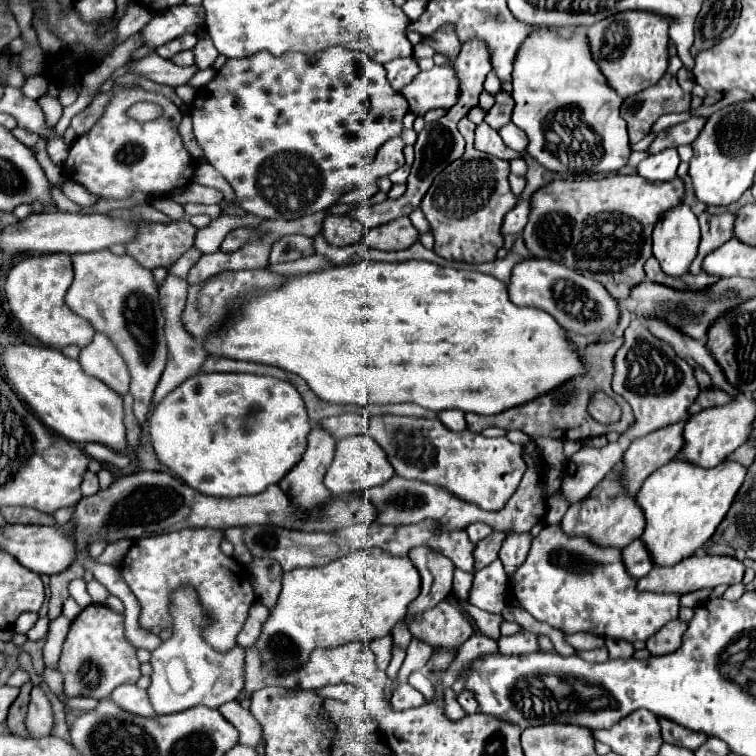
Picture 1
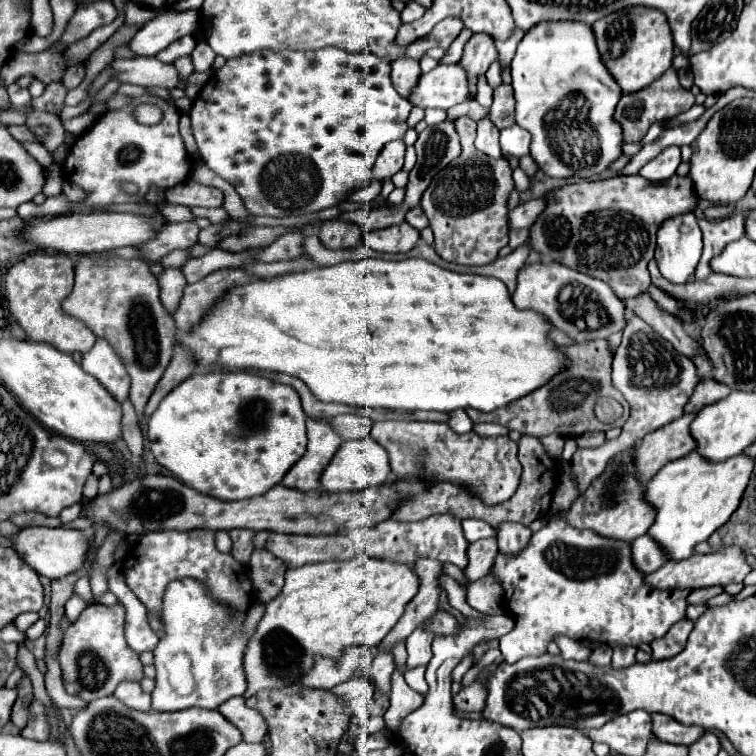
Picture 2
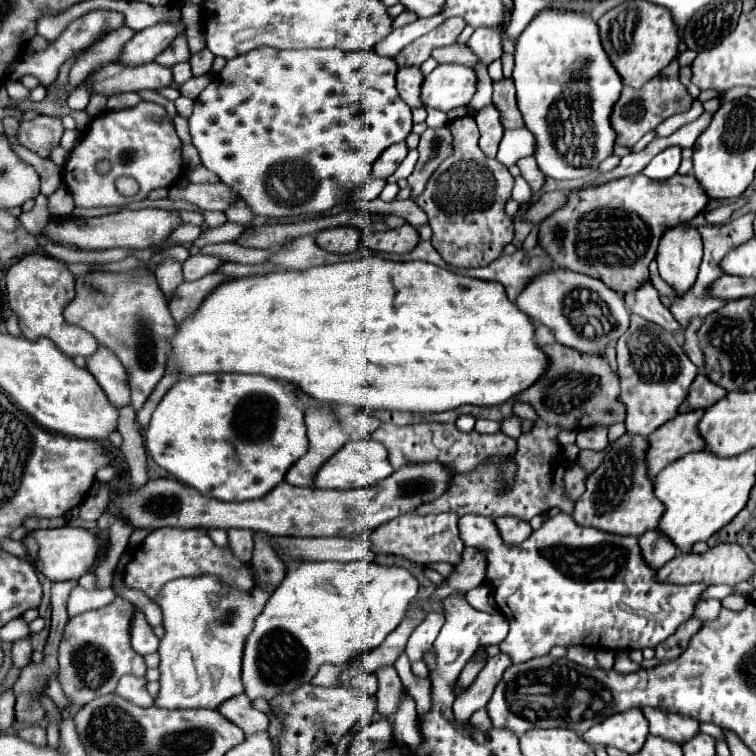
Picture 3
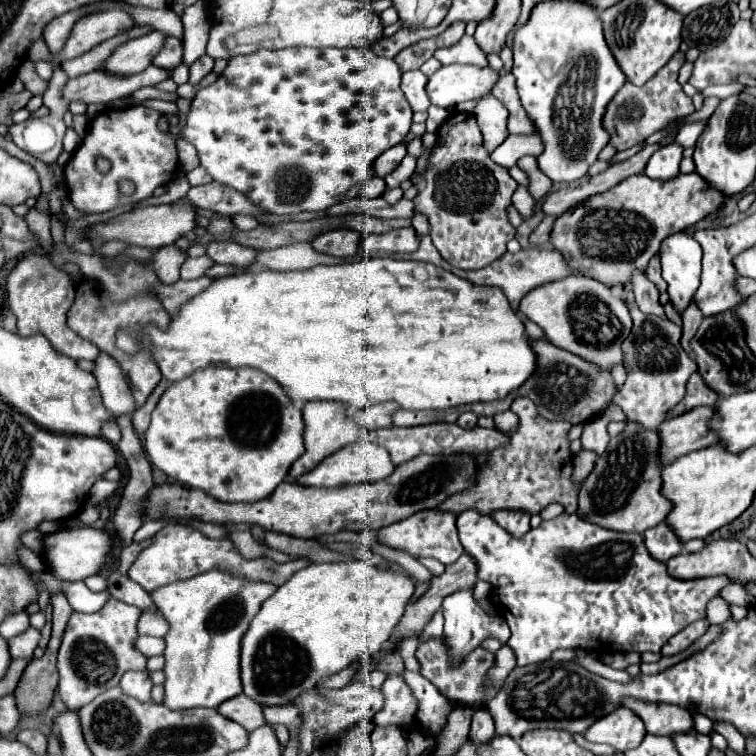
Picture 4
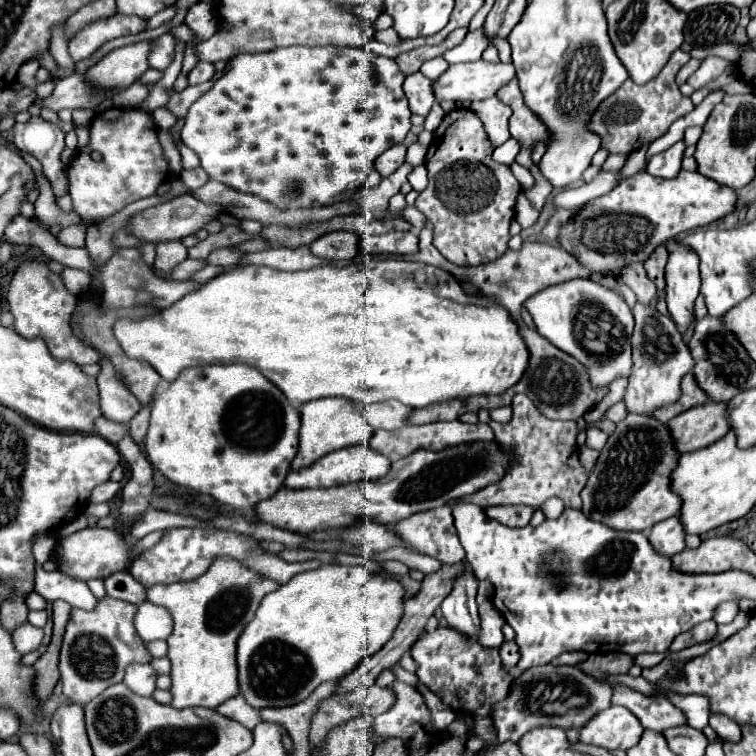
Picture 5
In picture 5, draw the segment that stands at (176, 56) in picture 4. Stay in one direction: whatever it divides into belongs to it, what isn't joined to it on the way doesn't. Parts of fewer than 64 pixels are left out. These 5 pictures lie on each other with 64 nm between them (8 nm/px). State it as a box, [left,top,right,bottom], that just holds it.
[148,34,174,70]

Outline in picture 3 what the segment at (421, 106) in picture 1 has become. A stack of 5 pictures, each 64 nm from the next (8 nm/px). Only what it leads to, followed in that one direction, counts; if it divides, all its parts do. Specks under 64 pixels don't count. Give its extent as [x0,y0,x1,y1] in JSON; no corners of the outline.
[422,64,478,112]

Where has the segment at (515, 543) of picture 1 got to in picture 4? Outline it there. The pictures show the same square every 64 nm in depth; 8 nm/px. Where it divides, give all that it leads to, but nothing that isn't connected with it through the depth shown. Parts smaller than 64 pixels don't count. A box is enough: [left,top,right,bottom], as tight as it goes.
[490,510,530,536]

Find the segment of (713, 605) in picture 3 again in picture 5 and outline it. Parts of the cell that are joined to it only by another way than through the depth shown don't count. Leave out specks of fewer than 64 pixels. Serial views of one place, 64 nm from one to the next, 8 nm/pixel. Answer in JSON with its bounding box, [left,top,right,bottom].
[714,602,740,624]

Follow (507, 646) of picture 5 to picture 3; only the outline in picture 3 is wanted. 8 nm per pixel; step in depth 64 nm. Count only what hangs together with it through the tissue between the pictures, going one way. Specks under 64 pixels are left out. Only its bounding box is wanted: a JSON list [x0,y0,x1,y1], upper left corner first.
[452,652,512,724]

